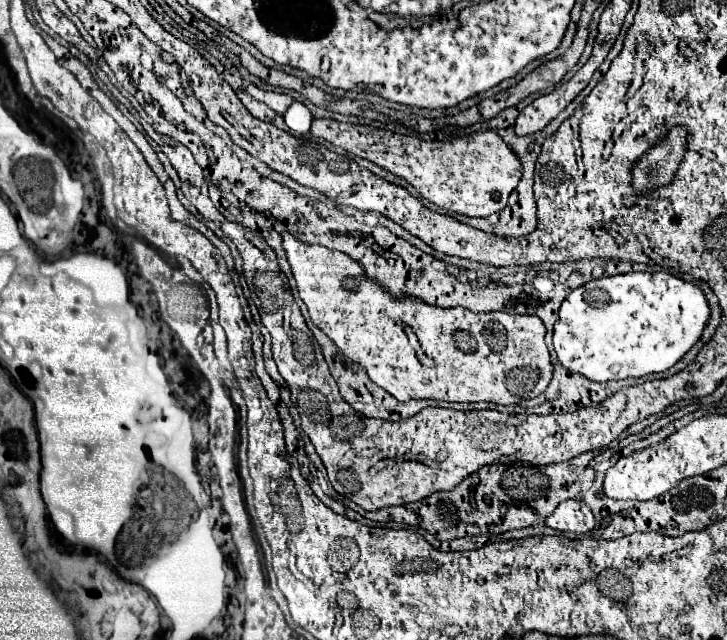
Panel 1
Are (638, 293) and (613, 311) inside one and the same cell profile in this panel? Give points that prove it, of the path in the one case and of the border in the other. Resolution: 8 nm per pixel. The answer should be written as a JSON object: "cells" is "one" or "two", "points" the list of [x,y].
{"cells":"one","points":[[627,306]]}

